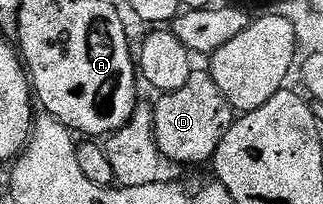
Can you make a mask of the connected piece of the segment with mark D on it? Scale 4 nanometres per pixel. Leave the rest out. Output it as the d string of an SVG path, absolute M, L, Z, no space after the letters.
M194 68L191 80L170 94L160 95L153 102L154 138L162 159L170 158L181 166L197 166L200 162L212 163L215 152L233 127L235 111L233 106L219 92L212 73L208 69Z

